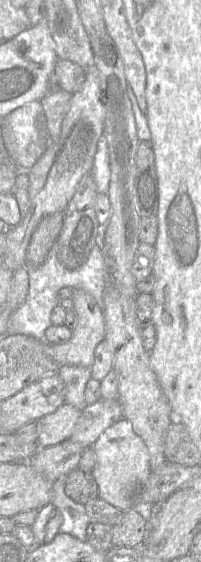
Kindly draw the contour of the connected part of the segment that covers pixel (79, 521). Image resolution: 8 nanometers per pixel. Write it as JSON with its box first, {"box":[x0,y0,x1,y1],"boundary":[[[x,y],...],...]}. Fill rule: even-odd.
{"box":[51,475,90,541],"boundary":[[[65,475],[60,476],[52,485],[51,503],[62,515],[60,532],[70,534],[81,541],[87,541],[87,526],[90,523],[85,505],[73,501],[65,493]]]}

